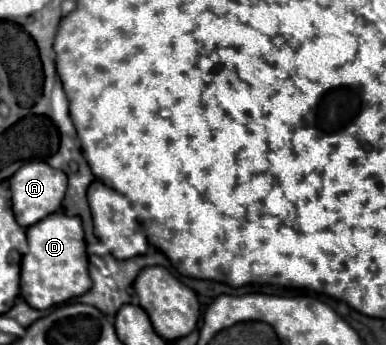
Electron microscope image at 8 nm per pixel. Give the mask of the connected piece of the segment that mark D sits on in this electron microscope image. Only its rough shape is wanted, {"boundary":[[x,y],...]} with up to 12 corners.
{"boundary":[[81,218],[29,228],[21,296],[37,310],[91,288]]}

